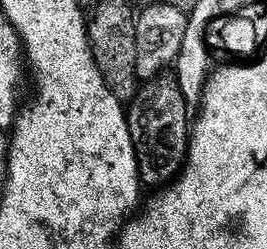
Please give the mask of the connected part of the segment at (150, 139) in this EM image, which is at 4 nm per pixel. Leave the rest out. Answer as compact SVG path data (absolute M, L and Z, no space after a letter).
M173 75L160 76L156 82L144 83L127 103L126 121L129 137L137 155L138 179L143 186L152 190L165 187L177 177L185 161L186 146L190 137L190 117L178 81Z

